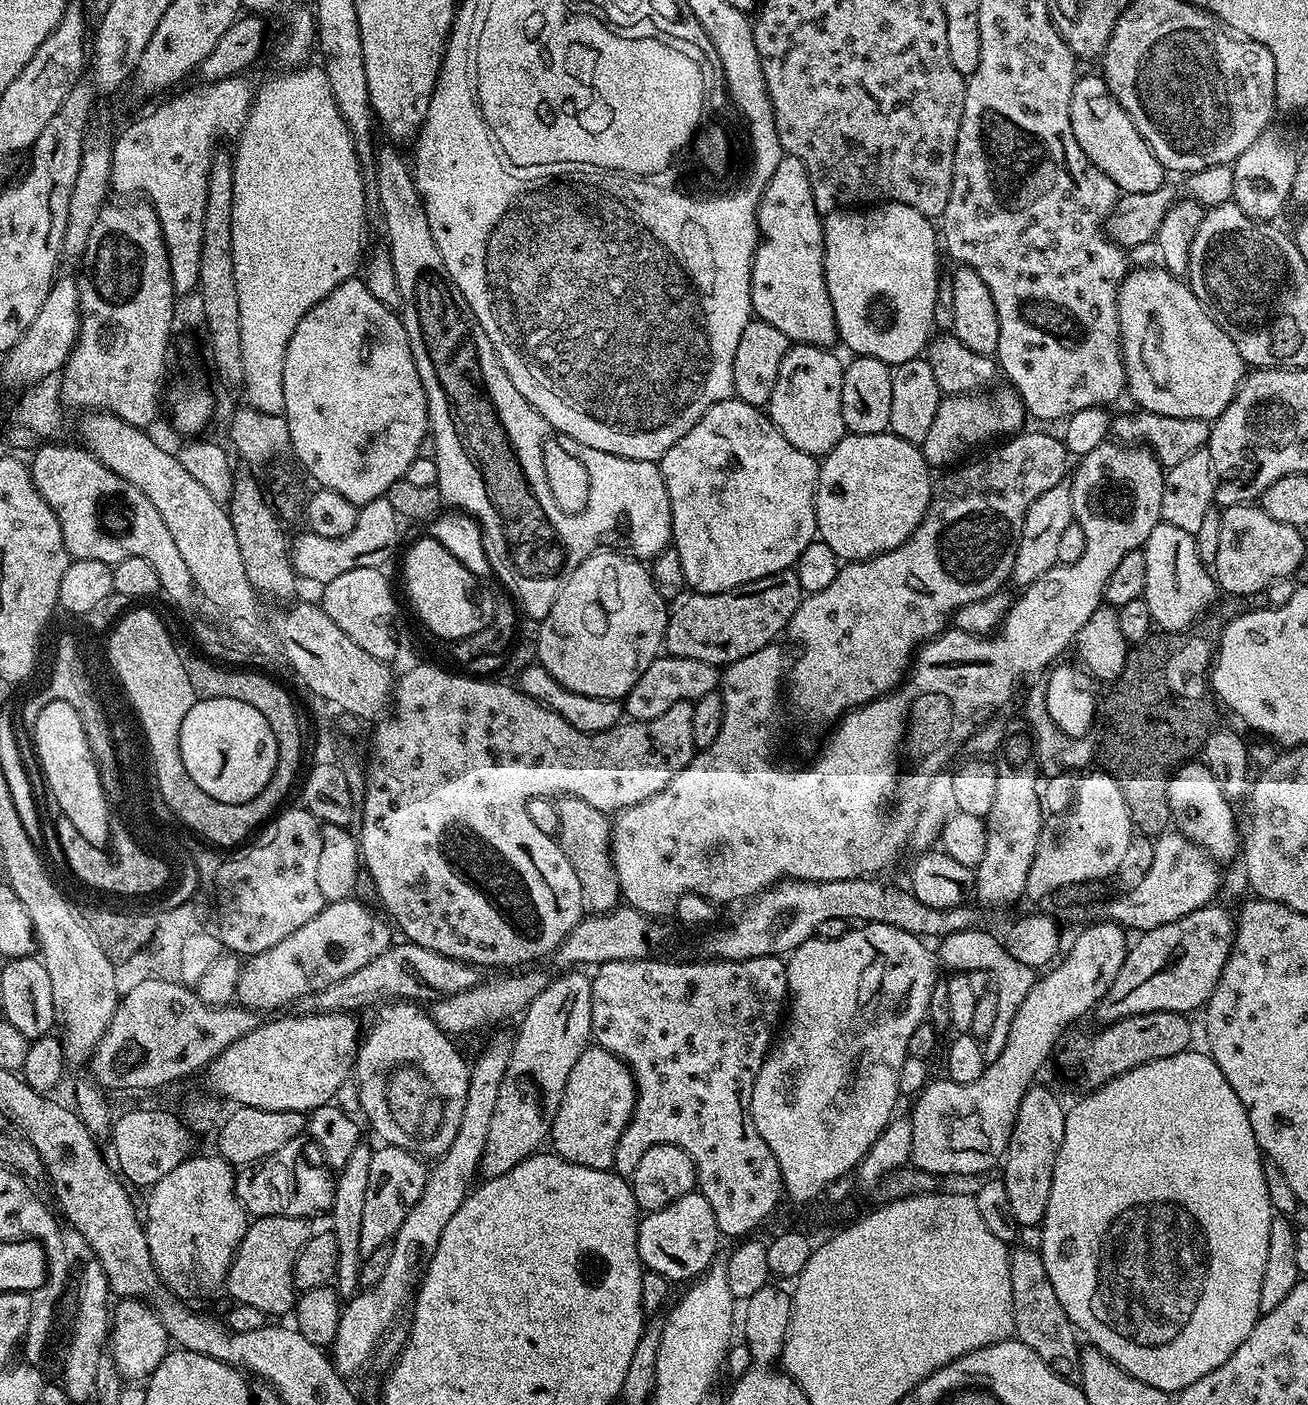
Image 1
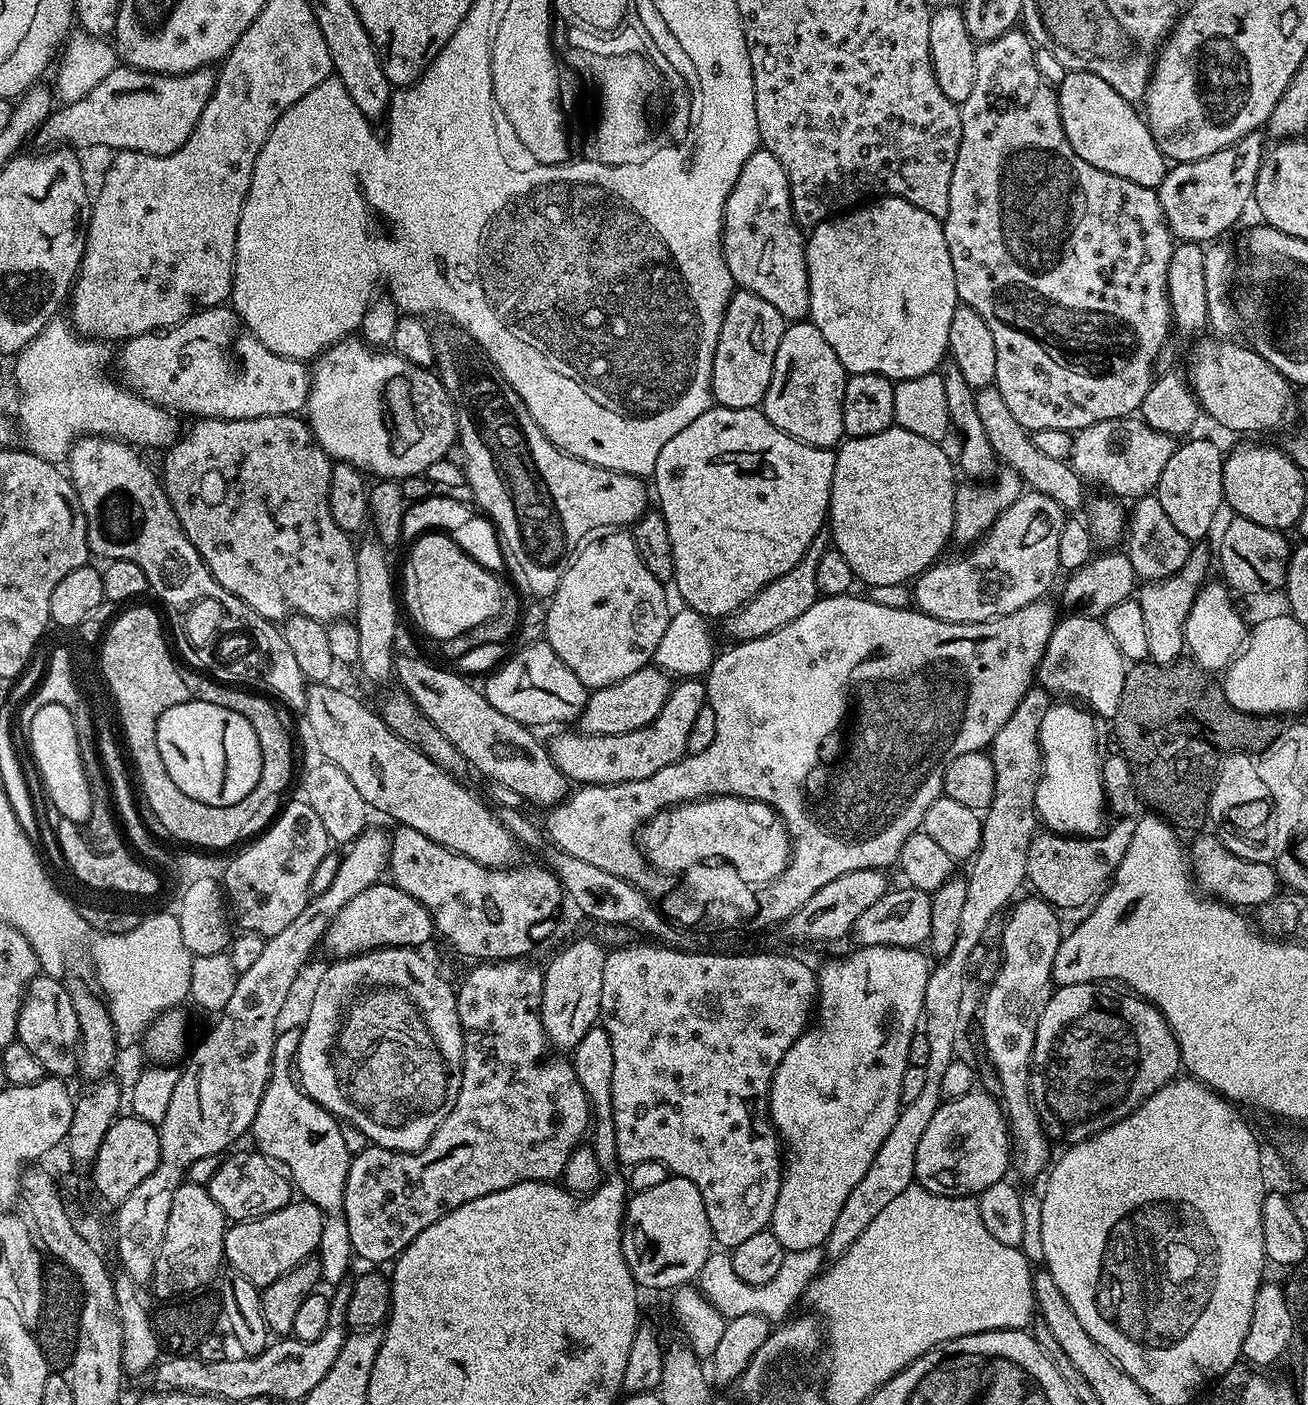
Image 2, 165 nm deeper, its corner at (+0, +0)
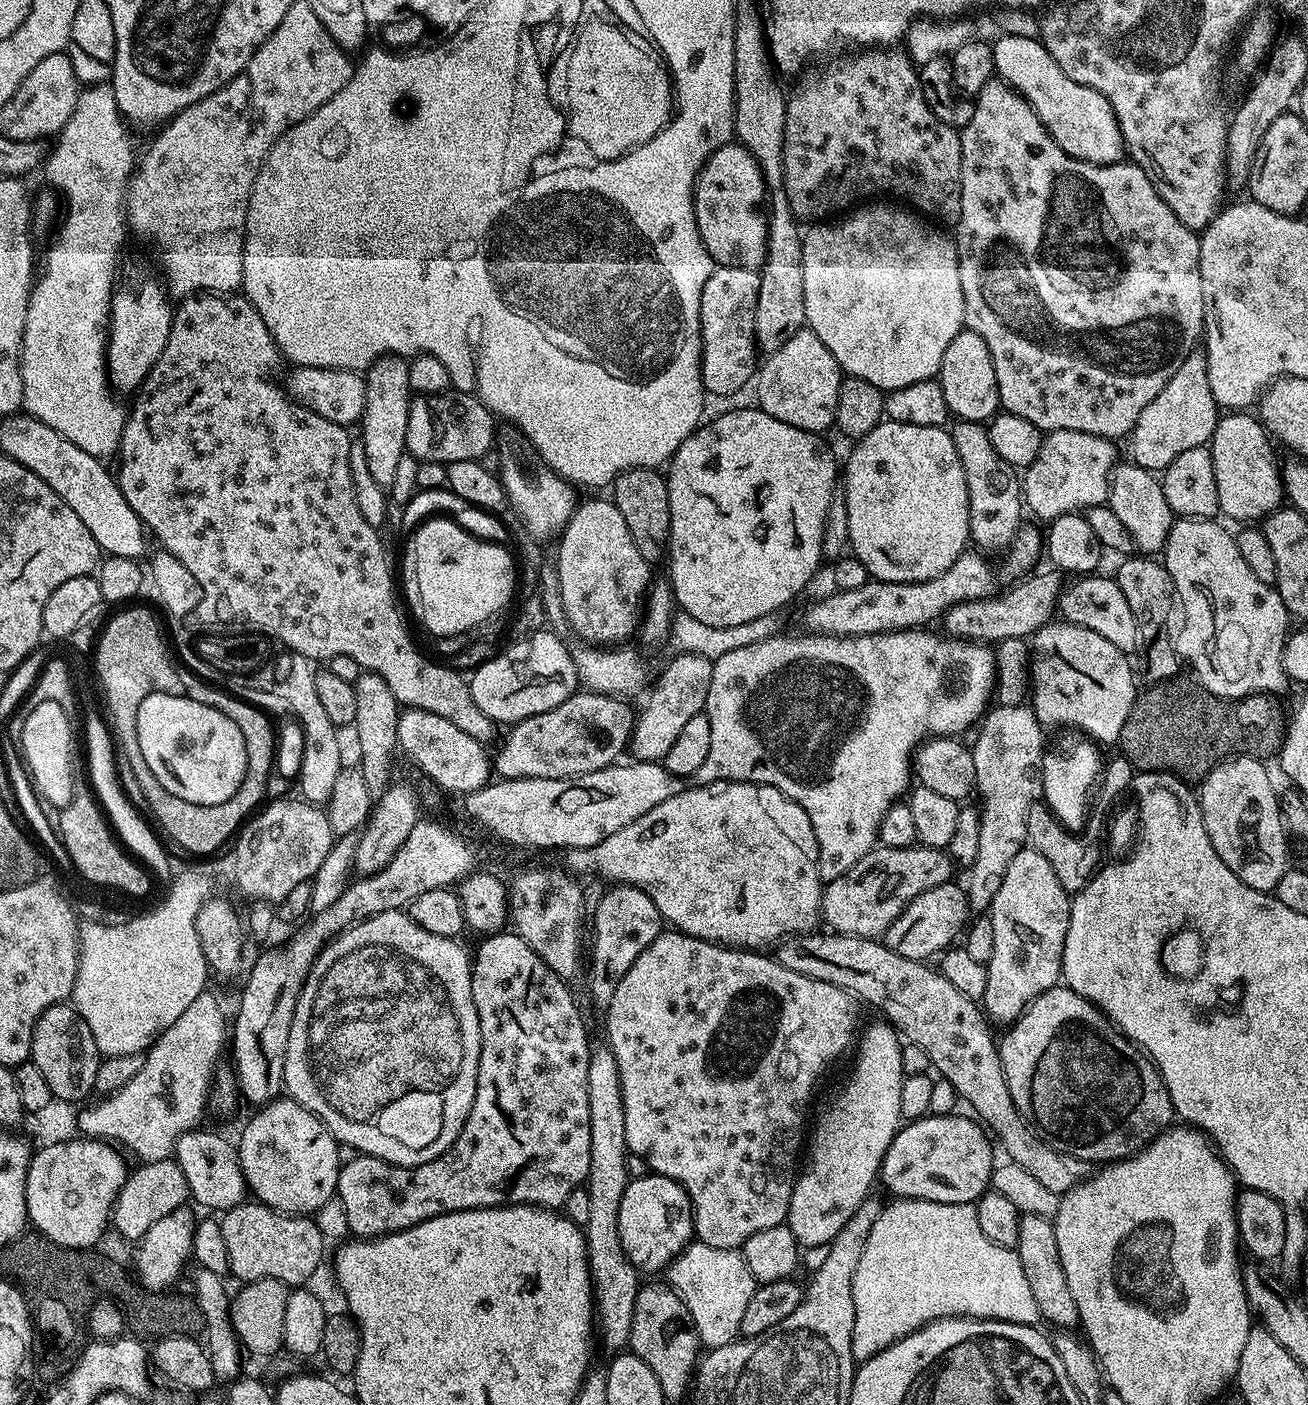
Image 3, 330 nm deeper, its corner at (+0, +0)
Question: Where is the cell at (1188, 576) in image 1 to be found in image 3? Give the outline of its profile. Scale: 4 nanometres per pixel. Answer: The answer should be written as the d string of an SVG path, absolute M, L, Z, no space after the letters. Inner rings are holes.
M1131 462L1117 463L1108 485L1109 508L1118 514L1118 522L1130 530L1135 551L1140 554L1163 553L1174 523L1170 502L1166 502L1164 485L1153 473Z

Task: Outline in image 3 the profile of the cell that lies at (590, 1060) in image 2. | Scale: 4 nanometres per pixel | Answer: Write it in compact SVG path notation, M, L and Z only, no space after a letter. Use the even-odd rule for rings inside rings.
M628 885L609 887L592 913L592 919L594 938L590 954L588 988L593 1006L600 1012L606 1012L611 999L614 998L618 982L625 977L626 971L630 970L638 954L660 935L664 924L653 900L644 891Z

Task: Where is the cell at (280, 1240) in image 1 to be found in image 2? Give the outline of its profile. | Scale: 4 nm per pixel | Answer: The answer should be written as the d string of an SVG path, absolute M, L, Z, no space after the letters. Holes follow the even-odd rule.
M303 1198L274 1210L274 1214L253 1220L237 1220L224 1234L224 1259L237 1276L244 1276L263 1290L270 1282L282 1278L294 1266L309 1259L319 1249L326 1217L318 1206Z

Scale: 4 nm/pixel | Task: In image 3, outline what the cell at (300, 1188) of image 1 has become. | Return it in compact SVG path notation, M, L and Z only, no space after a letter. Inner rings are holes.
M184 1132L178 1138L174 1158L186 1174L189 1197L204 1208L217 1208L217 1213L229 1212L231 1208L245 1203L249 1195L248 1184L242 1174L240 1154L235 1143L223 1140L216 1132Z

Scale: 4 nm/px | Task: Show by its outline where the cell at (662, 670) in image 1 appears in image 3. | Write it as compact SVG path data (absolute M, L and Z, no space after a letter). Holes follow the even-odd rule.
M577 690L566 702L554 706L554 710L546 710L542 714L534 714L525 720L511 725L500 744L500 749L494 752L494 772L497 777L506 780L518 778L570 778L590 774L594 770L608 768L621 759L620 751L625 751L632 738L634 723L634 708L628 705L627 699L619 696L608 696L606 693L596 693Z

